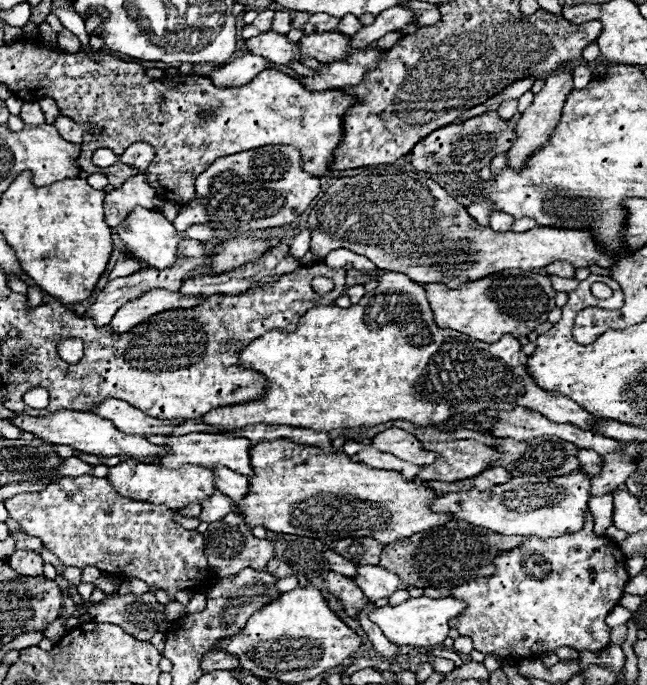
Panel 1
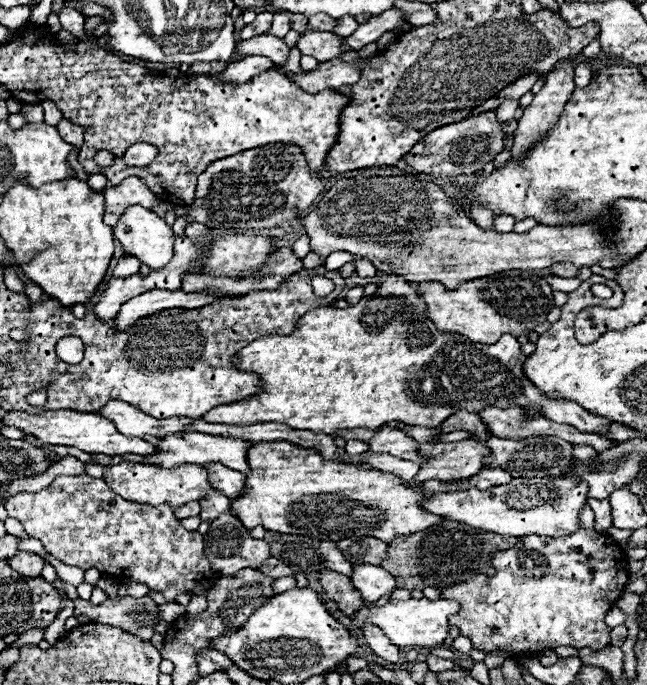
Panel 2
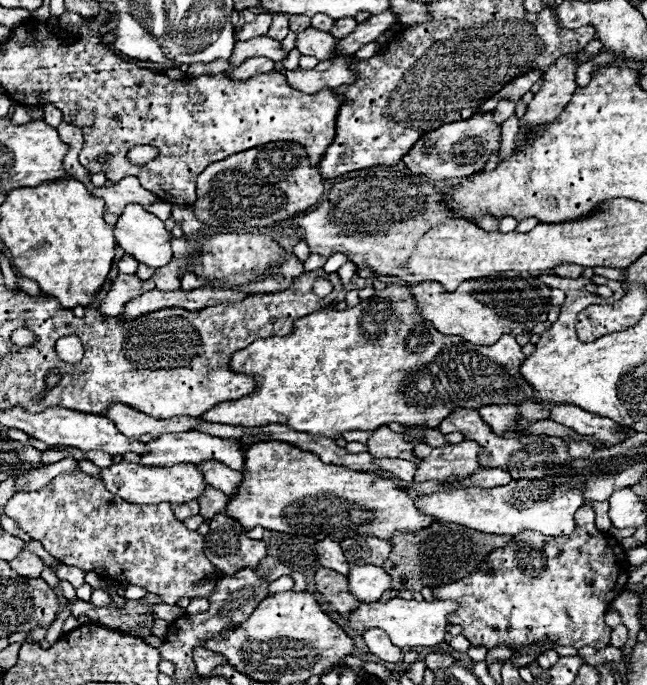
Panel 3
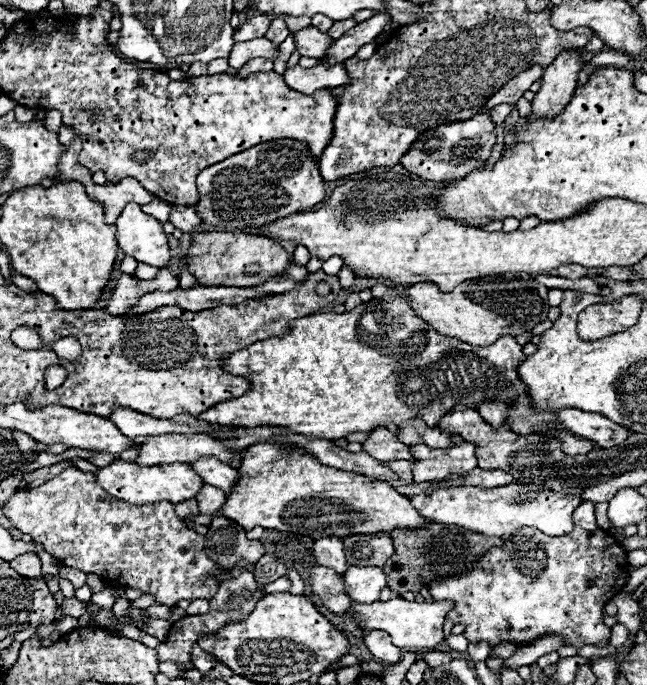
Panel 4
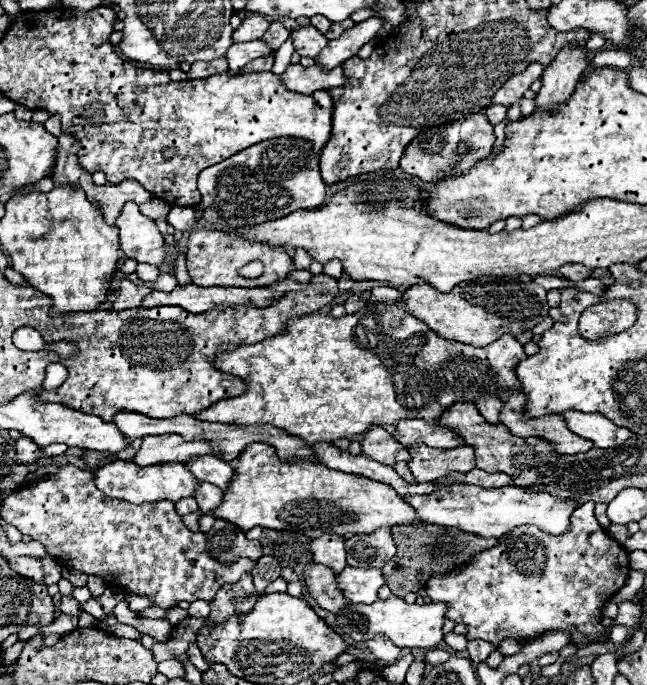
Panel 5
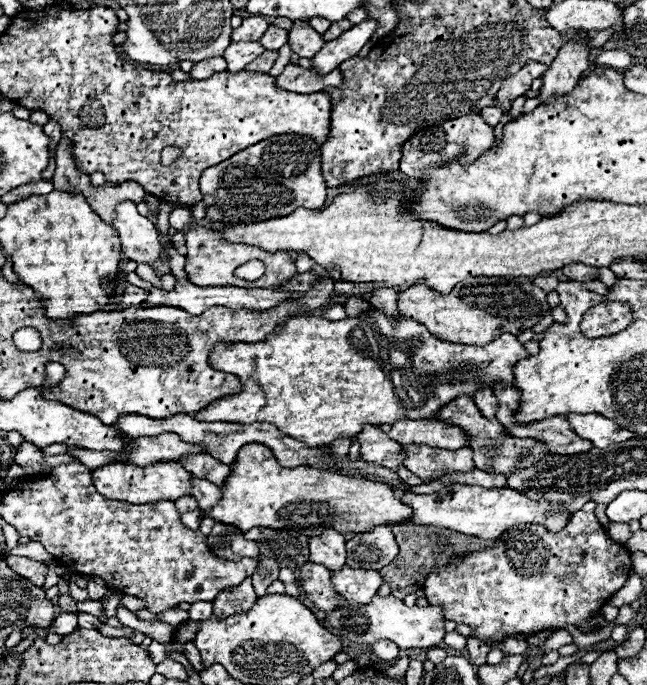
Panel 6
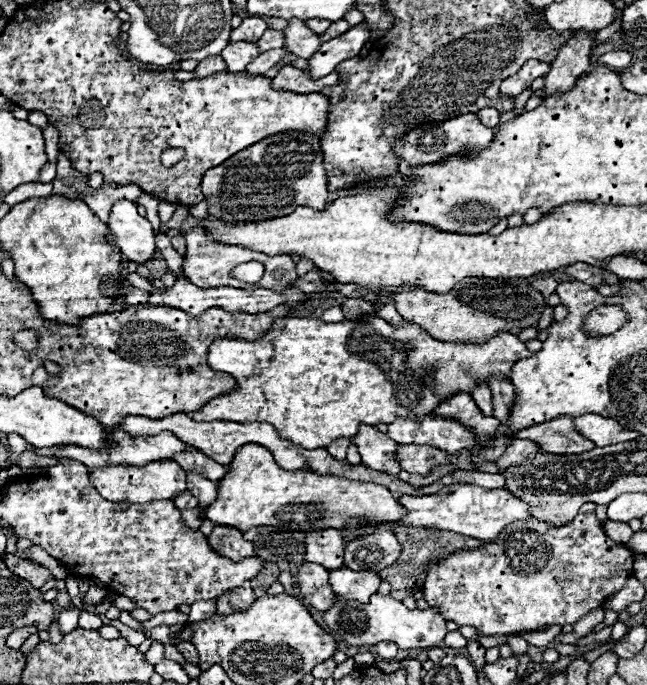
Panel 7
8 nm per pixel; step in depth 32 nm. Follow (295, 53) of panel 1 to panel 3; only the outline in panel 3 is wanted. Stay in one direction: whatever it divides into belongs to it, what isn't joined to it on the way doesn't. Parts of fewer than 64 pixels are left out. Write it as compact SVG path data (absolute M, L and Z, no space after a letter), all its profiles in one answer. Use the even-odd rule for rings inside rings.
M270 36L250 38L250 40L244 40L244 42L236 42L230 64L236 66L236 64L244 62L244 58L252 58L252 56L266 56L274 62L282 62L286 58L286 50L282 48L282 42L278 42Z

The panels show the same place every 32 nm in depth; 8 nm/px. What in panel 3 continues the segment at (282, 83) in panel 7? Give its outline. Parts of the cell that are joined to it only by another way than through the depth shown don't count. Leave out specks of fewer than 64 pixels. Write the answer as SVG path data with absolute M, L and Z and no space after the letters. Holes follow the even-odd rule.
M354 56L334 58L332 62L320 62L312 70L288 70L284 72L288 82L296 86L304 94L316 94L324 88L338 88L342 84L354 84L356 74L350 68L350 60Z

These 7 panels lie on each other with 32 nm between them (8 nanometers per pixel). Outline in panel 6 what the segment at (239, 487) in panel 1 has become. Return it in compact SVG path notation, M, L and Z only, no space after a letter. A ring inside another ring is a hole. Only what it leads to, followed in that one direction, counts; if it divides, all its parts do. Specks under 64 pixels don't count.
M192 454L192 458L184 458L184 462L180 462L190 474L194 474L196 478L204 478L214 482L216 486L224 486L224 482L230 476L230 466L224 466L220 462L216 462L216 458L208 456L208 454Z

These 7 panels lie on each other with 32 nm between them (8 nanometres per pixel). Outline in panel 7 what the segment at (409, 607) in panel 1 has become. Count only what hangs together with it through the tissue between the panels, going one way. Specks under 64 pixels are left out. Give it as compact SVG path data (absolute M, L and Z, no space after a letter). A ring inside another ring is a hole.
M374 594L368 606L360 606L358 602L348 602L344 598L338 598L336 604L324 612L324 624L326 630L338 642L348 642L350 646L362 646L362 644L372 646L376 642L390 640L398 644L400 650L432 648L438 646L446 636L446 622L438 610L434 608L408 610L402 602L394 600L392 596L380 596L380 594Z

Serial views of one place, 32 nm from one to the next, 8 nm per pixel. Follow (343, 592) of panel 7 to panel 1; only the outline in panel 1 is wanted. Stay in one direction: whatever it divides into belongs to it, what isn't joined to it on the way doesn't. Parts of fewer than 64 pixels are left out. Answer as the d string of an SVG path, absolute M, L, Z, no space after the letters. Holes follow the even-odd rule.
M358 566L358 576L354 580L372 602L380 598L390 598L396 590L408 590L410 598L422 596L422 588L406 586L398 574L392 574L382 566Z

